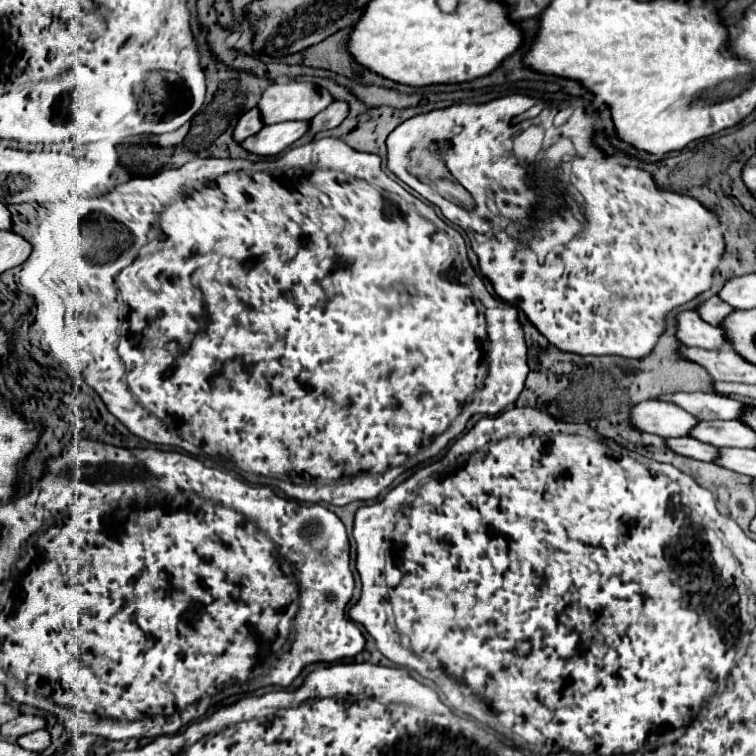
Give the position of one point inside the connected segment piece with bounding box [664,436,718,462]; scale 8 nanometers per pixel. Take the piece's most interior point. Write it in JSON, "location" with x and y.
{"location":[685,446]}

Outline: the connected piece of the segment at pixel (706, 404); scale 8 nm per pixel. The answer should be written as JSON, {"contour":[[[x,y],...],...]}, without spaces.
{"contour":[[[678,392],[658,396],[656,400],[686,408],[686,412],[692,412],[692,416],[698,416],[700,420],[738,420],[744,408],[742,402],[714,392]]]}

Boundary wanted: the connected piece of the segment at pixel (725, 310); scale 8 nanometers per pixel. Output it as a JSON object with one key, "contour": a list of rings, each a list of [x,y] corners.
{"contour":[[[712,296],[712,298],[704,300],[704,302],[700,302],[694,310],[696,310],[698,316],[700,316],[702,320],[706,320],[708,324],[712,324],[712,326],[720,326],[722,320],[732,312],[732,306],[720,302],[718,296]]]}

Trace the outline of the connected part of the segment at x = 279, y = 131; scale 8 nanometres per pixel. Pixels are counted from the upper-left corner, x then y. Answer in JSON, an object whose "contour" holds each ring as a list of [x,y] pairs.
{"contour":[[[308,122],[272,124],[272,126],[264,126],[258,134],[242,140],[240,146],[250,154],[270,158],[270,156],[278,156],[280,152],[284,152],[284,148],[294,144],[306,132],[308,132]]]}

